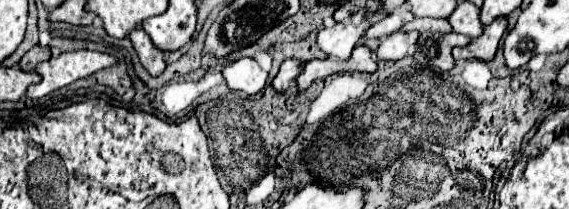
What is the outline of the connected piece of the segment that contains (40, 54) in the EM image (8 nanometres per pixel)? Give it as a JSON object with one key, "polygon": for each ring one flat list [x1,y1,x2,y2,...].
{"polygon":[[33,46,21,60,19,60,19,68,21,70,25,70,25,72,31,72,31,70,35,70,35,66,39,64,39,62,43,62,43,60,49,60,49,56,51,56,51,52,49,52,49,48,41,48,41,46]]}

